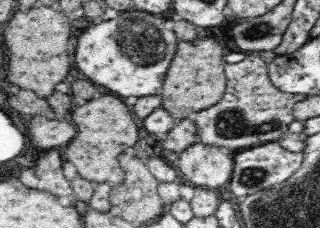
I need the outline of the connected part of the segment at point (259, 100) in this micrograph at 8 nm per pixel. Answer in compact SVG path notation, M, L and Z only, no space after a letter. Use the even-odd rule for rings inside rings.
M246 55L237 63L226 63L227 84L221 101L205 110L189 114L197 125L197 138L203 144L243 150L277 141L294 121L293 106L300 97L279 90L270 79L268 64L259 55Z

